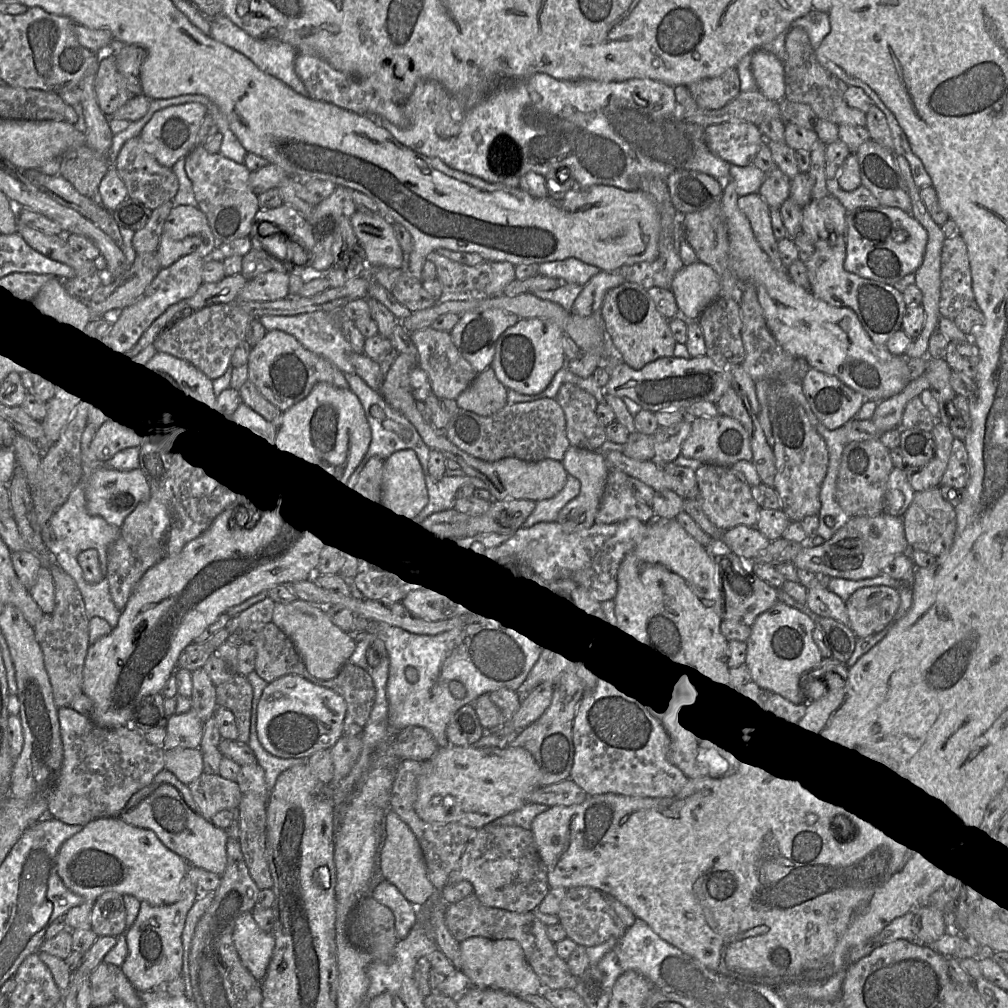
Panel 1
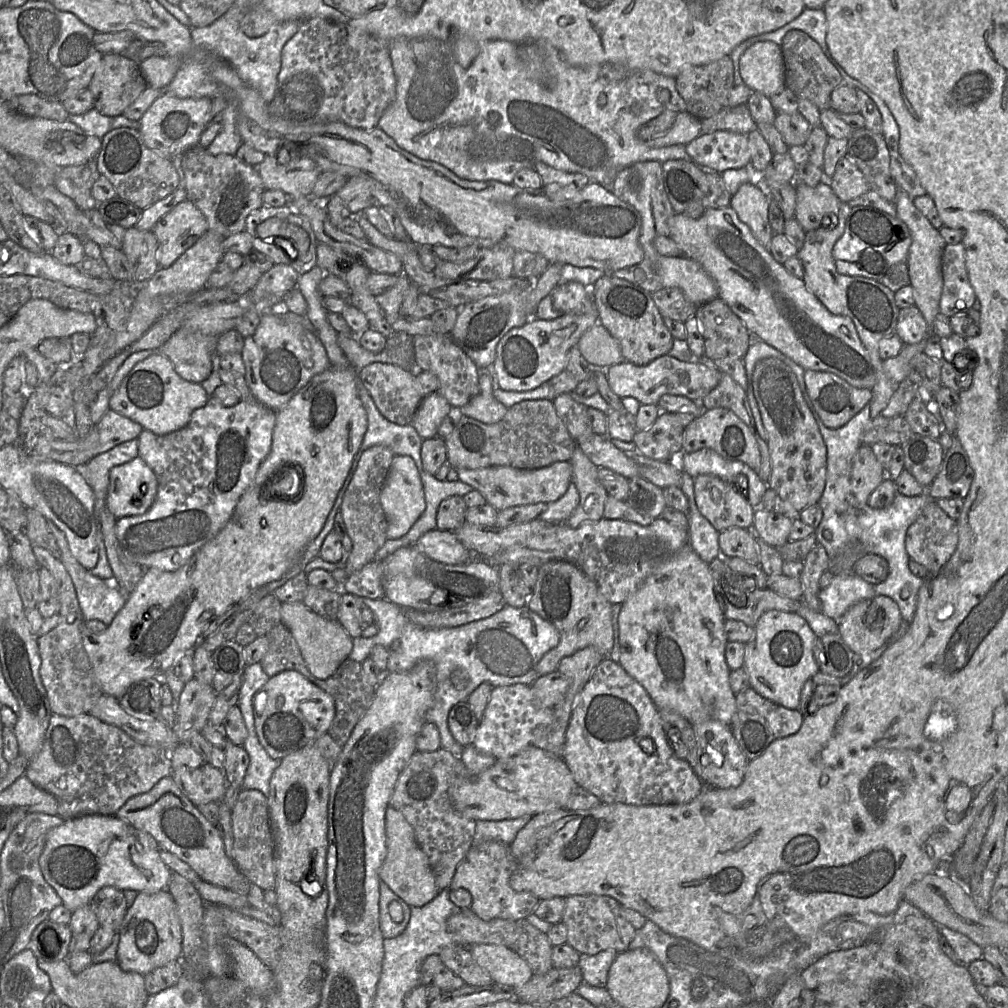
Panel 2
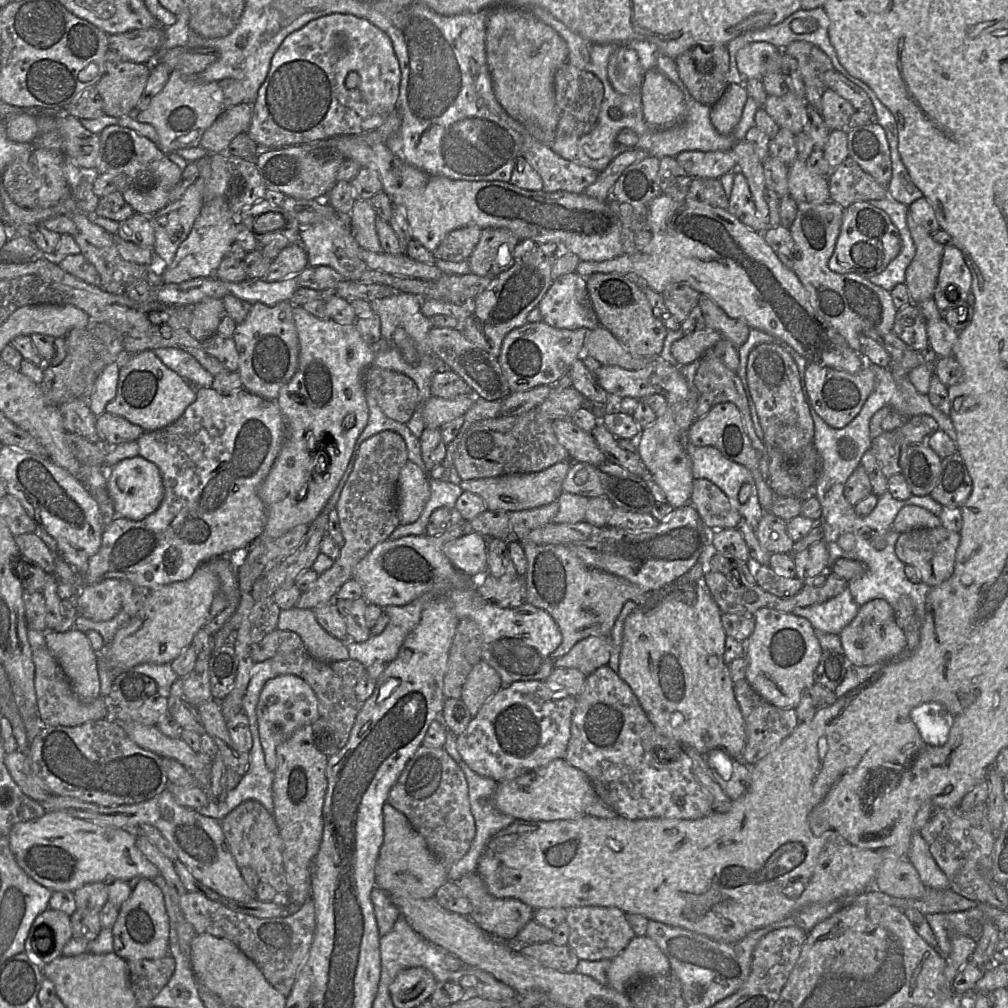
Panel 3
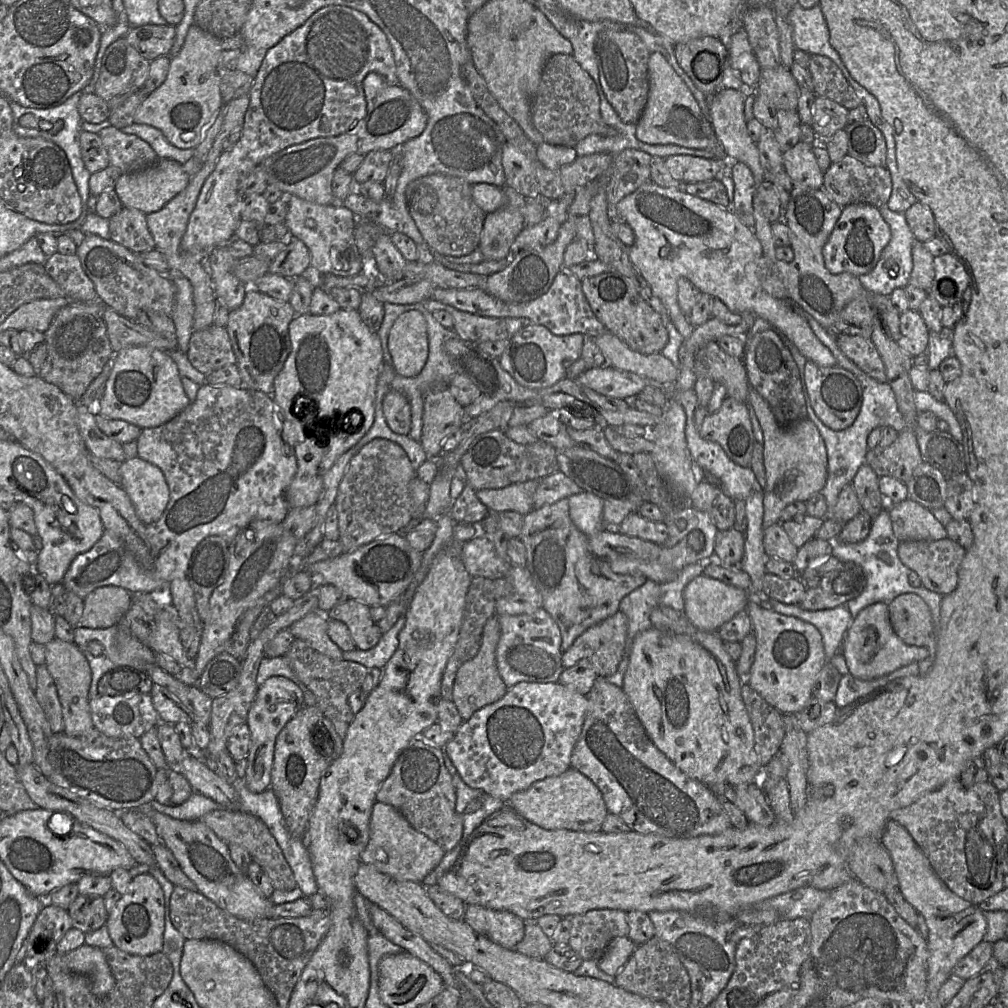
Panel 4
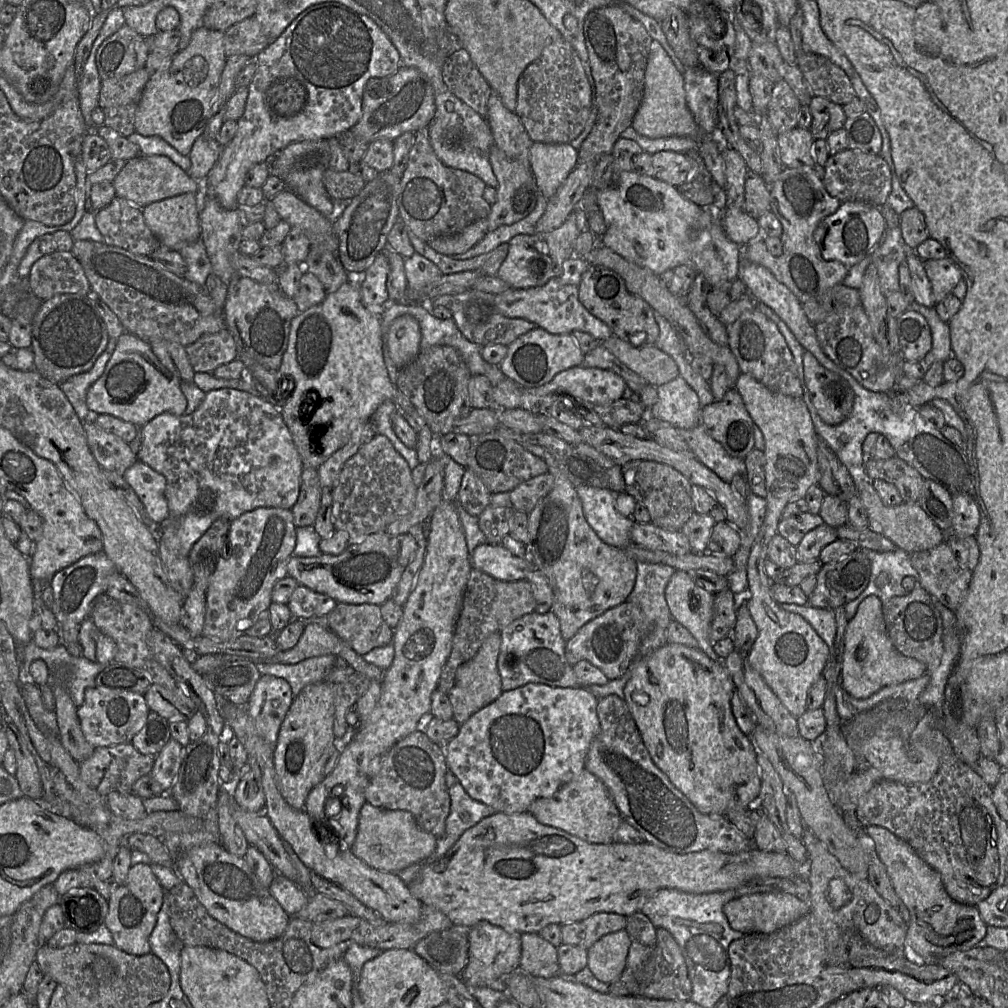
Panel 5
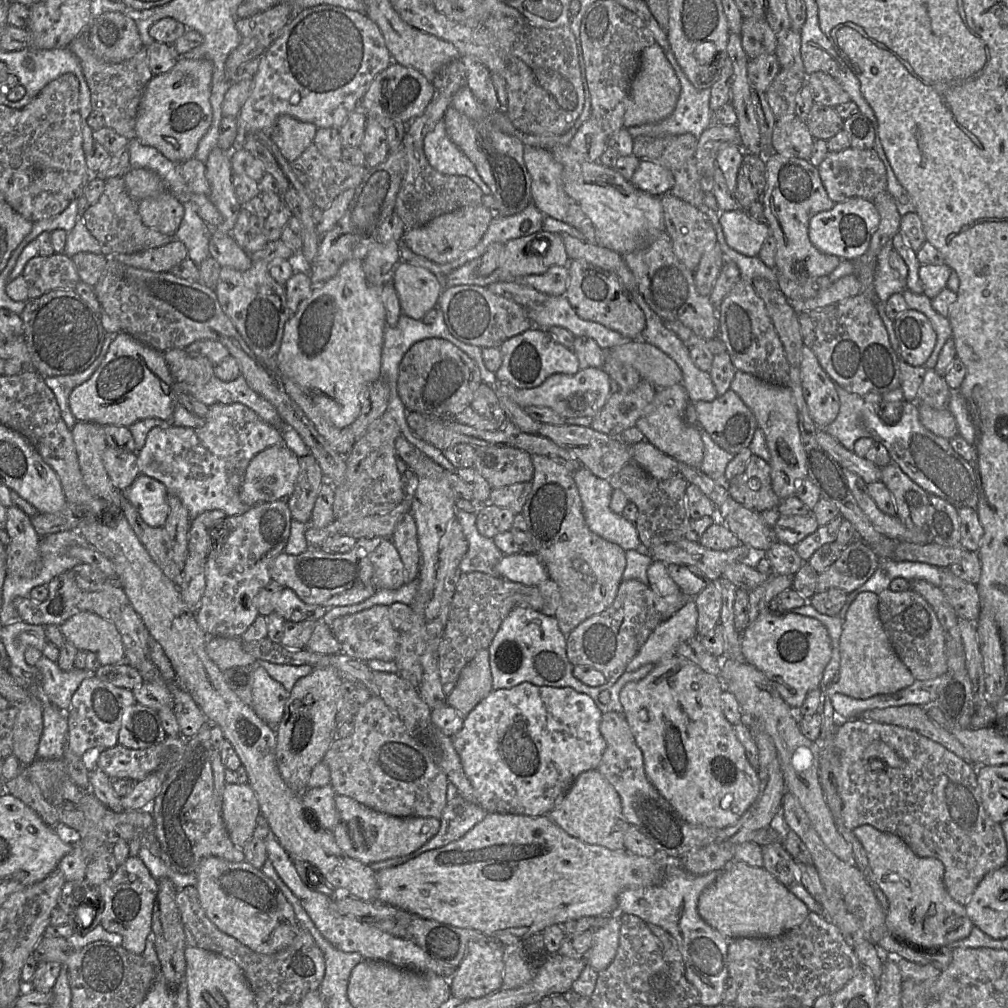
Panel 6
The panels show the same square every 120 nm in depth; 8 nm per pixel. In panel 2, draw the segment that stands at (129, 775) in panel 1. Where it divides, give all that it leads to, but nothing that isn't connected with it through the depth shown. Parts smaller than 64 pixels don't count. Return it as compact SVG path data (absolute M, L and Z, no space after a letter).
M89 713L73 717L53 714L40 752L27 765L25 776L38 788L50 793L58 803L58 816L63 820L84 815L115 816L131 798L147 793L156 783L170 776L170 753L163 748L136 742L123 730L106 723Z

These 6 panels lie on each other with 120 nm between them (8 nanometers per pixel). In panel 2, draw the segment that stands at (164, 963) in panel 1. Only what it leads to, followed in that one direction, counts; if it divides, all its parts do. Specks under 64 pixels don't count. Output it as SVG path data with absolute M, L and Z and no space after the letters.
M165 889L156 893L139 892L127 909L119 934L116 962L126 972L146 975L173 961L181 961L182 928L172 895Z

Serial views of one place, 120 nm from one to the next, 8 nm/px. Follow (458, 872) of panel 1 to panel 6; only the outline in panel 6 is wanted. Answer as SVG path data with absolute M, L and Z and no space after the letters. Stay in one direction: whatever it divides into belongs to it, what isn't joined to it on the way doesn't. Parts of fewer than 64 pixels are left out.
M470 942L466 954L449 979L456 1001L480 998L501 989L505 948L500 942Z

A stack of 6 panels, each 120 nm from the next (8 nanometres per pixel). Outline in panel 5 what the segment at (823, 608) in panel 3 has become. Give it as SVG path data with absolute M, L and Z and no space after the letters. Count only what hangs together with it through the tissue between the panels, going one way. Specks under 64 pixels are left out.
M779 604L787 612L802 616L816 631L819 637L827 644L830 654L834 651L836 635L836 620L833 610L821 609L806 605Z

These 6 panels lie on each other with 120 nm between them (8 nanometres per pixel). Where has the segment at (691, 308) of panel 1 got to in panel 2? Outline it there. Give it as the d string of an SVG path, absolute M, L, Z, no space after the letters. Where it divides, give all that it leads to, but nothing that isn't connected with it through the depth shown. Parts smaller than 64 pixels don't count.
M661 256L657 263L657 272L663 287L680 289L686 299L696 306L718 296L713 278L698 262L688 257Z

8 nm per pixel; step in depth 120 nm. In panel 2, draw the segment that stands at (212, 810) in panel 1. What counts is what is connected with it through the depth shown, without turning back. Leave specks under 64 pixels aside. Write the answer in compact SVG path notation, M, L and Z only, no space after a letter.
M209 763L198 768L181 766L170 775L179 789L197 807L224 799L228 782L223 771Z

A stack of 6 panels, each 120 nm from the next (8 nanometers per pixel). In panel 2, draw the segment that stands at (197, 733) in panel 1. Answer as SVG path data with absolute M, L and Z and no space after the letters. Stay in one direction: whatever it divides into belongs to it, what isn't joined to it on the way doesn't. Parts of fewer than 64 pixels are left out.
M195 677L185 683L179 702L175 706L178 723L173 732L179 743L188 743L193 734L202 731L208 723L216 696L212 685L202 683Z

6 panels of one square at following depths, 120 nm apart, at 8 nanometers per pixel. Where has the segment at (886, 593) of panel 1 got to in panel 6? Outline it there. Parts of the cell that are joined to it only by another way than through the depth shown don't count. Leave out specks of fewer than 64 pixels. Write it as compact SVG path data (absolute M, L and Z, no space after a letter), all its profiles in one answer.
M862 592L850 605L840 638L839 680L827 689L830 696L841 693L855 699L893 694L916 680L897 656L879 618L879 598L874 592Z

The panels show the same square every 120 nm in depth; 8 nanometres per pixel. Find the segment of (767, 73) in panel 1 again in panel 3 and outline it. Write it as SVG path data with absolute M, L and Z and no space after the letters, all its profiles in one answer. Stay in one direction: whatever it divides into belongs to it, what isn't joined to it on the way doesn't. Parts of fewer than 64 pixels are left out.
M768 42L748 43L736 54L737 69L745 80L762 79L766 73L781 71L783 52Z

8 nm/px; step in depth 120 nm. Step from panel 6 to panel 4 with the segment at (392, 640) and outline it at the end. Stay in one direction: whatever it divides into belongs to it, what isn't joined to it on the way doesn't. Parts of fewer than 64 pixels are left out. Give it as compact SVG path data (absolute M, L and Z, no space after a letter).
M348 599L335 605L326 614L328 619L335 619L345 623L350 635L360 650L373 648L383 633L371 617L371 607L354 599Z

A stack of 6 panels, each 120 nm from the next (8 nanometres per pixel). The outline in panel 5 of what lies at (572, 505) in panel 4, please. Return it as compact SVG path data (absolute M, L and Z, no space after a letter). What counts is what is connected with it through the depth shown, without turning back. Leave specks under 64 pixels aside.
M580 485L575 487L582 505L584 517L599 539L609 546L624 549L630 543L630 531L634 521L631 517L624 517L614 507L615 493L603 488Z

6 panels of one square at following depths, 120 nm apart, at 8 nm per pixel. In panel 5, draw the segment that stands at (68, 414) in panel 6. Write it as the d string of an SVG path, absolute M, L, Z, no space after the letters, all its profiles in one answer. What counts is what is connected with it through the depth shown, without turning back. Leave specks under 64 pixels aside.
M110 338L105 351L89 371L75 375L59 384L81 421L89 420L93 416L86 404L87 392L91 385L102 376L116 344L117 339Z

